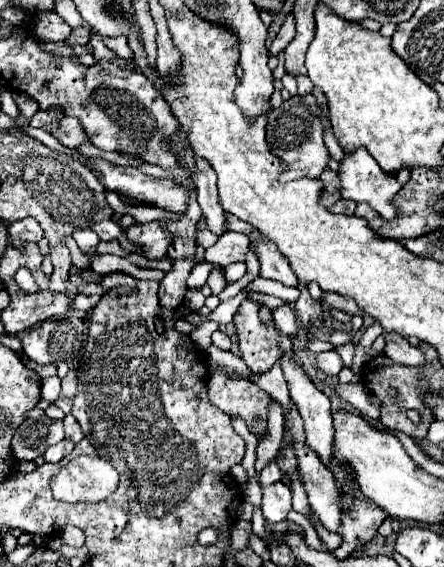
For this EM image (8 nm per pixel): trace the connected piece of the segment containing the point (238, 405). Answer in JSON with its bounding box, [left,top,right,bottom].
[208,372,272,438]

